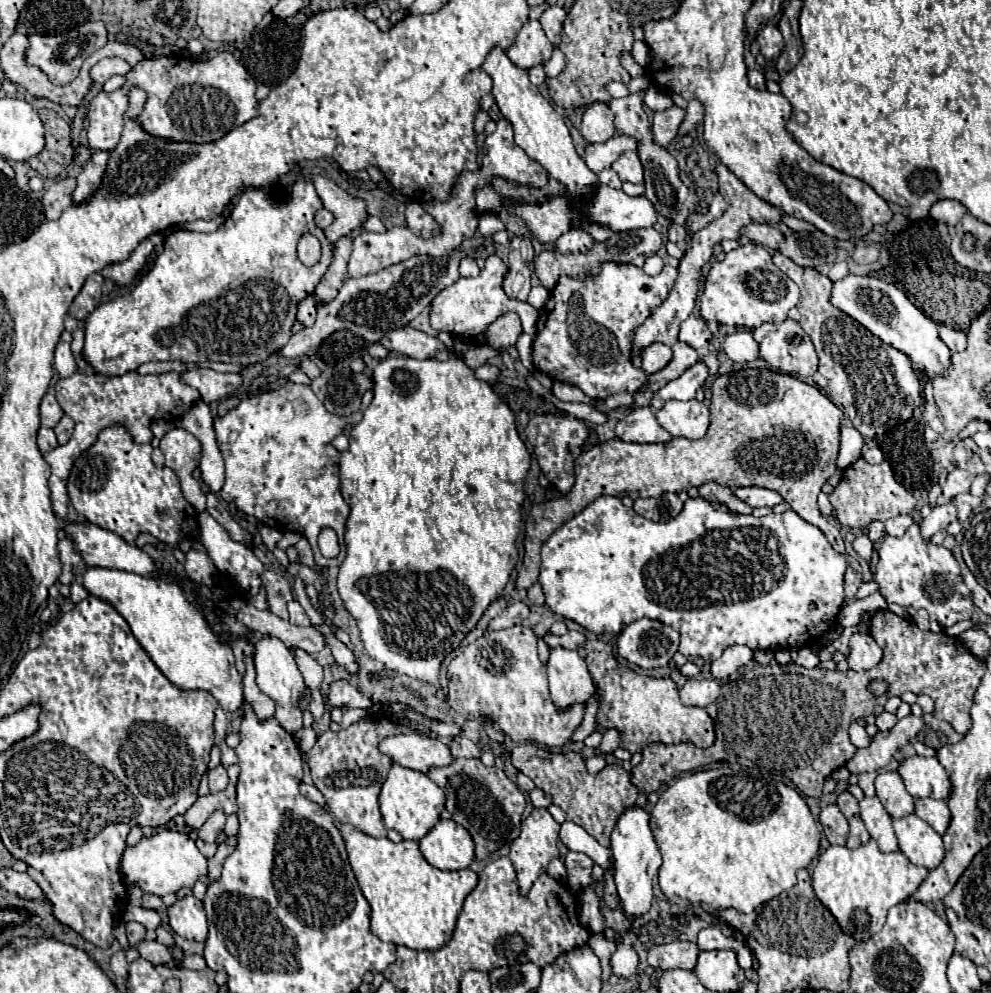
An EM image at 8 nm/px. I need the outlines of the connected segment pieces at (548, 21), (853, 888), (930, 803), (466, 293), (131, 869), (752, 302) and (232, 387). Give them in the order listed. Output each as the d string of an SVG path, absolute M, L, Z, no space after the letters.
M548 6L540 16L542 30L546 32L546 36L552 42L552 46L558 46L558 42L560 42L560 32L562 32L564 18L566 18L566 12L560 6Z
M870 840L856 850L830 846L824 854L820 854L812 874L812 888L846 934L856 940L868 940L884 926L888 910L908 900L926 876L928 870L924 866L914 866L900 850L886 854L874 840Z
M918 798L916 800L916 814L928 822L938 834L944 834L950 822L950 810L944 800L934 798Z
M488 256L484 270L476 278L460 278L456 284L444 288L434 300L432 300L432 312L430 312L430 324L436 332L448 332L452 336L470 340L474 344L486 344L488 338L484 338L484 330L500 318L504 312L514 312L520 316L525 333L534 334L539 311L532 308L528 302L521 302L508 298L504 292L504 278L508 276L508 266L498 256Z
M160 830L150 838L142 838L134 848L126 848L122 856L122 878L126 884L136 884L142 890L166 896L178 892L180 888L194 886L208 874L206 858L196 848L196 842L188 838L188 834L180 834L176 830Z
M744 244L738 250L728 252L724 262L712 264L700 296L700 314L706 322L716 320L718 324L728 326L758 328L764 322L784 322L788 310L794 308L798 300L798 286L778 266L774 266L770 252L758 244Z
M204 368L184 372L182 380L188 386L194 386L200 392L202 400L208 404L222 400L228 394L234 394L242 386L240 374L220 374L220 372L204 370Z

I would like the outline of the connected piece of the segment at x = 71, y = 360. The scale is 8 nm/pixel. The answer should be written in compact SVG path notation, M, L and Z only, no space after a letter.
M58 342L58 346L56 346L56 356L54 356L54 368L58 370L60 378L68 378L68 376L72 376L72 374L78 370L78 366L76 366L76 356L72 354L70 344Z

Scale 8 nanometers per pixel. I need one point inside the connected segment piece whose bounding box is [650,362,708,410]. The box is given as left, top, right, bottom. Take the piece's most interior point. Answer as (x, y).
(683, 388)

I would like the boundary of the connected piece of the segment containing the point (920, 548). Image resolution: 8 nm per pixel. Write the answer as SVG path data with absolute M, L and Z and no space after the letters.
M914 522L902 538L884 536L878 550L878 564L874 568L874 582L880 586L880 594L888 604L924 608L930 620L936 620L942 628L956 624L956 616L972 616L972 592L962 580L960 566L952 552L942 544L932 544L920 534L920 524Z

